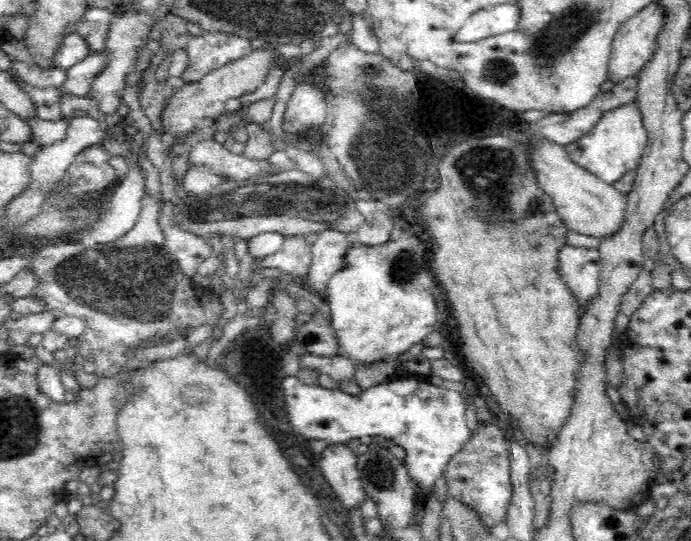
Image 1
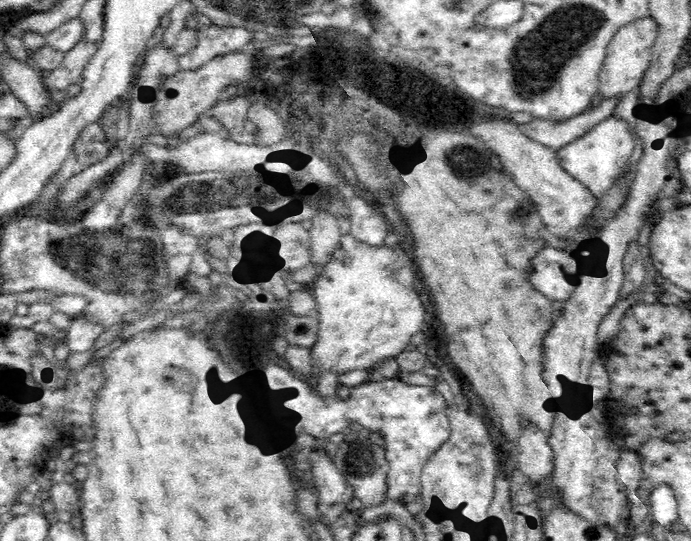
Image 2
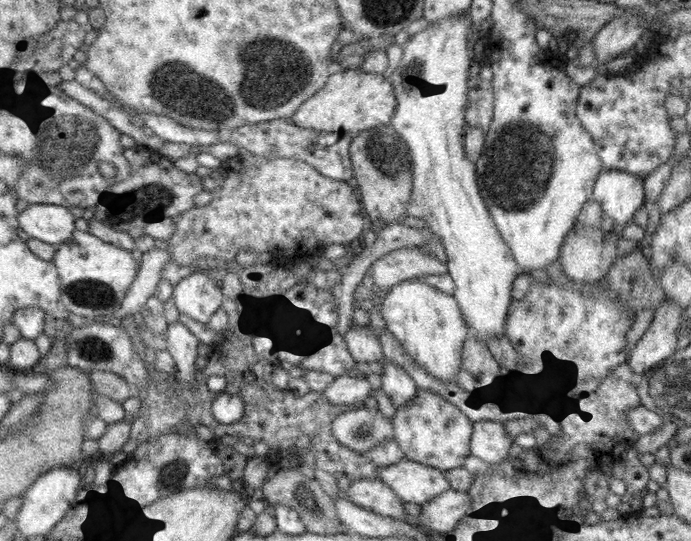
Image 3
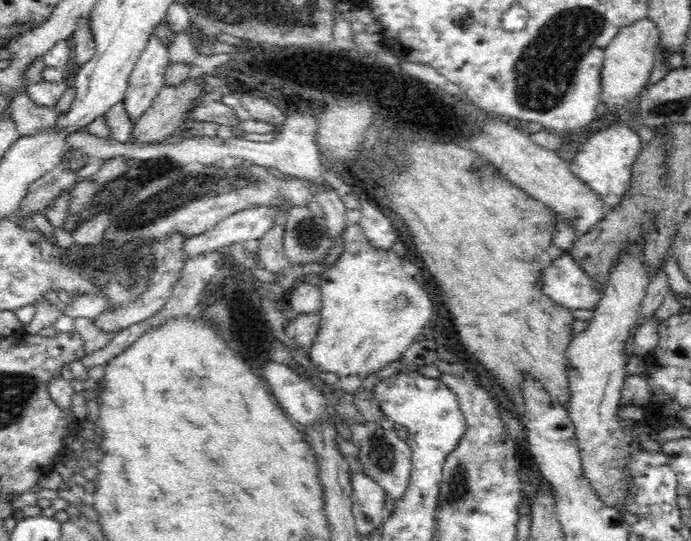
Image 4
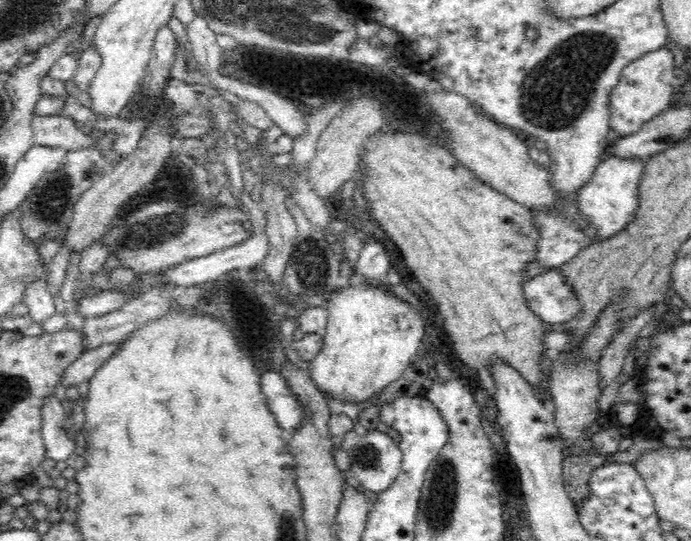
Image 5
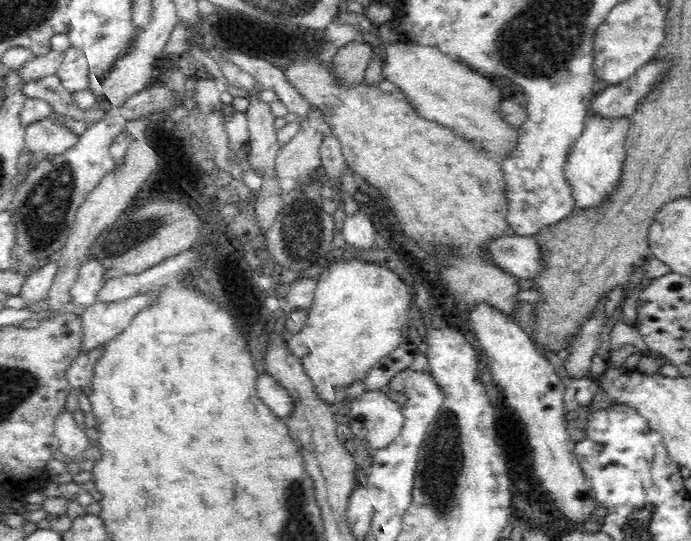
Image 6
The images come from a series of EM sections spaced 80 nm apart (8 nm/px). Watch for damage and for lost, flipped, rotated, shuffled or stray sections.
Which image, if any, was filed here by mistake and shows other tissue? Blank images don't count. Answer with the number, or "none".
3

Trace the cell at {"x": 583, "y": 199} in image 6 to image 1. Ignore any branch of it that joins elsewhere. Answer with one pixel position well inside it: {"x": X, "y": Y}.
{"x": 614, "y": 146}

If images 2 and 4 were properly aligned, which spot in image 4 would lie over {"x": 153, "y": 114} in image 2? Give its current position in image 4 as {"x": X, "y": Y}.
{"x": 148, "y": 118}

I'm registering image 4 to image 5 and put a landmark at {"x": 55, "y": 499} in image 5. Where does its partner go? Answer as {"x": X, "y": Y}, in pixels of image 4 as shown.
{"x": 67, "y": 486}

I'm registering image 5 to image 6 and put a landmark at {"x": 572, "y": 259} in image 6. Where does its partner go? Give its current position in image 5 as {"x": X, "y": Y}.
{"x": 591, "y": 300}

